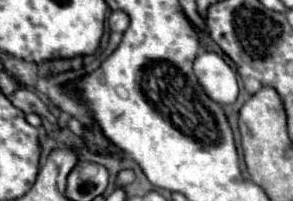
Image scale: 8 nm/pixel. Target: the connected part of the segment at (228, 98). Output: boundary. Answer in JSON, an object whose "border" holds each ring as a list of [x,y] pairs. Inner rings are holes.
{"border":[[[202,52],[194,60],[194,74],[202,90],[220,106],[234,104],[238,98],[236,72],[214,52]]]}

